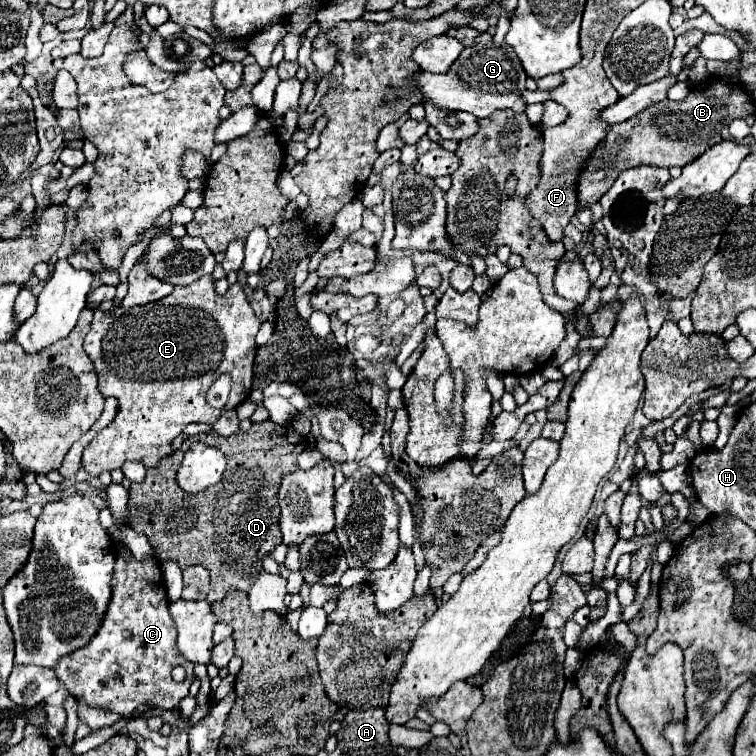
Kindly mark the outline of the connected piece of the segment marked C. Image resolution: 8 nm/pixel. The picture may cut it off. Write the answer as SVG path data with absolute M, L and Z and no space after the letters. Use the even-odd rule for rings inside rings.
M120 548L110 586L112 598L98 632L86 646L58 660L54 668L58 680L78 702L120 716L132 716L144 704L162 710L176 708L188 696L194 664L180 658L176 650L176 626L168 612L168 594L162 588L158 562L152 556L136 560L126 548ZM174 666L186 670L184 682L172 680L170 672Z

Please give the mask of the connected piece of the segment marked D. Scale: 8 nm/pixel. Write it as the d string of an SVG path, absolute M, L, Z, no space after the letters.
M266 420L264 424L252 424L252 428L248 432L238 430L234 436L228 436L228 438L206 433L198 434L197 438L210 446L226 450L228 466L226 466L224 478L218 484L214 484L198 494L184 492L174 482L176 466L178 466L180 454L182 454L182 450L178 450L178 452L170 454L168 458L162 458L156 468L150 468L146 472L146 480L142 484L130 486L130 498L128 498L130 520L128 520L128 524L136 532L142 532L148 536L160 562L166 562L166 560L178 562L180 570L184 570L184 566L194 566L194 564L202 564L204 568L208 568L211 589L206 600L212 604L216 600L224 598L232 590L248 592L252 582L256 580L256 574L260 574L260 570L262 570L262 558L266 554L270 554L276 548L276 544L282 542L280 528L278 528L280 508L276 502L276 494L278 494L282 476L298 470L296 456L306 448L306 444L304 444L302 436L294 434L290 424L274 426L274 422L270 422L270 420Z

